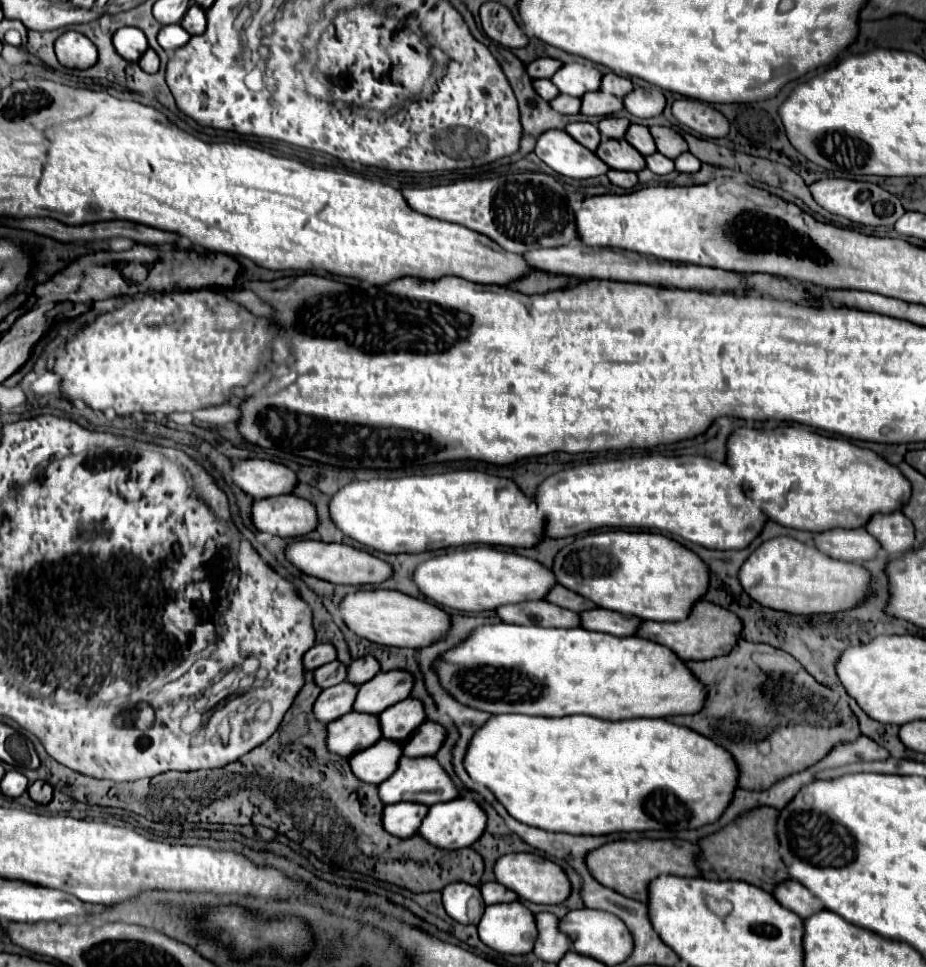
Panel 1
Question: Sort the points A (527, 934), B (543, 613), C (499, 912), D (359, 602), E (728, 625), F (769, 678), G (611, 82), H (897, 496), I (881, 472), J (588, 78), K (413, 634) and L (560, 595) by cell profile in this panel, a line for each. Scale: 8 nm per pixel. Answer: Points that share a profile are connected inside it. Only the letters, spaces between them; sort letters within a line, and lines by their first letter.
A C
B
D K
E
F
G
H I
J
L

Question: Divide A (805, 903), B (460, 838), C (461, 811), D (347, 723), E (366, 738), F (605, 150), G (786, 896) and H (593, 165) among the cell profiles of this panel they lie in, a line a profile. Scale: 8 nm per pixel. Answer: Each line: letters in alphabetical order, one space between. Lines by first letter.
A G
B C
D E
F
H

